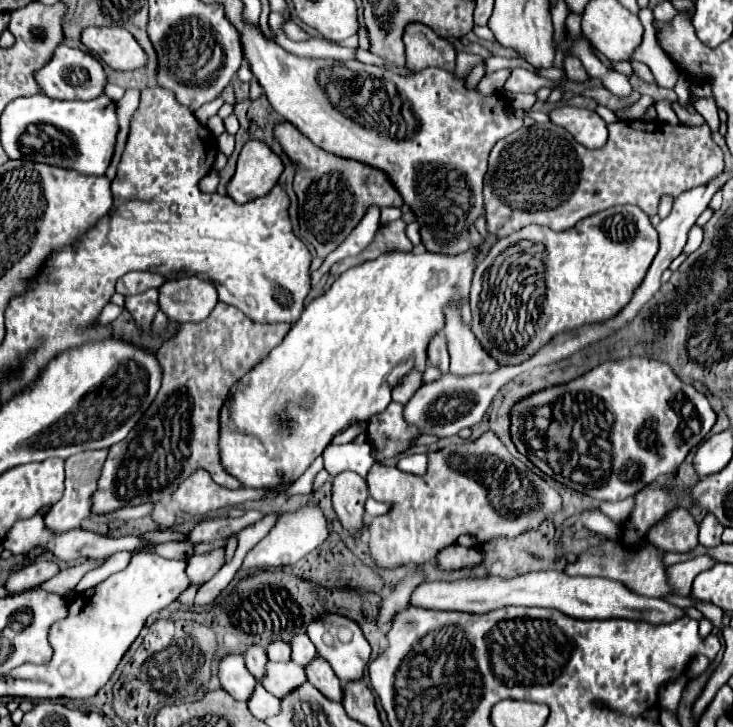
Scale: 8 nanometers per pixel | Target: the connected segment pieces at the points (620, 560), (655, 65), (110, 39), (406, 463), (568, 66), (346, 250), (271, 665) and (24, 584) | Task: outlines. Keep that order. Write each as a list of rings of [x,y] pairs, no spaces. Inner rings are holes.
[[[597,544],[587,548],[575,564],[569,564],[565,568],[565,574],[571,576],[601,576],[609,580],[617,580],[625,584],[631,592],[641,594],[641,596],[651,596],[651,598],[667,598],[675,594],[673,586],[669,584],[667,578],[667,566],[663,564],[663,550],[621,550],[619,546],[611,544]]]
[[[639,18],[639,20],[643,24],[643,28],[645,28],[645,34],[643,34],[643,42],[635,48],[635,52],[631,56],[631,62],[637,60],[637,62],[647,64],[659,86],[673,88],[677,78],[679,78],[679,72],[677,72],[675,64],[667,58],[667,54],[655,42],[655,34],[651,34],[653,18]]]
[[[85,28],[81,32],[83,46],[101,58],[113,70],[137,70],[147,62],[145,52],[125,28]]]
[[[413,454],[413,456],[403,456],[397,462],[397,468],[407,472],[407,474],[415,474],[415,476],[423,476],[427,472],[427,454]]]
[[[565,56],[563,68],[565,68],[567,78],[573,80],[573,82],[583,82],[583,80],[589,78],[587,72],[585,72],[585,68],[583,68],[583,64],[581,64],[579,58],[575,58],[575,56]]]
[[[371,206],[365,214],[365,218],[359,222],[359,226],[347,236],[347,240],[339,246],[339,250],[331,252],[326,257],[321,267],[311,272],[311,286],[315,286],[324,275],[326,275],[331,266],[347,256],[355,256],[361,250],[365,250],[371,244],[371,238],[375,238],[375,230],[379,228],[379,208]]]
[[[267,662],[267,678],[263,678],[261,686],[273,696],[283,698],[303,682],[307,682],[305,672],[295,662]]]
[[[45,560],[45,562],[33,562],[29,566],[25,566],[23,570],[15,572],[9,576],[5,588],[13,594],[19,594],[23,590],[29,590],[49,578],[53,578],[55,574],[59,574],[59,564],[57,562],[51,562],[51,560]]]

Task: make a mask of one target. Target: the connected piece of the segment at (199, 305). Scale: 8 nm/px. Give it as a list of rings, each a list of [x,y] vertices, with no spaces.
[[[197,276],[167,280],[159,288],[159,306],[173,322],[201,322],[217,302],[215,286]]]

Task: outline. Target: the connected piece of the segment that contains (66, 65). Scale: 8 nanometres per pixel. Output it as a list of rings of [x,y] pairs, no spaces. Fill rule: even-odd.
[[[59,44],[51,60],[35,72],[35,80],[43,94],[57,100],[93,100],[103,94],[103,88],[107,82],[101,64],[89,52],[75,50],[65,44]]]

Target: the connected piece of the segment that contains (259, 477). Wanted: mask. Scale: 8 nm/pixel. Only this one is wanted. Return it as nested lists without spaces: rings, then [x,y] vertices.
[[[489,236],[489,240],[483,244],[481,252],[475,252],[471,248],[469,252],[459,254],[459,256],[443,256],[443,254],[431,254],[431,252],[423,252],[423,254],[389,252],[389,254],[379,256],[373,262],[355,266],[355,268],[347,270],[343,276],[339,276],[333,282],[333,286],[321,298],[315,298],[303,310],[301,318],[297,320],[297,324],[291,326],[291,330],[285,336],[285,340],[277,348],[273,348],[271,354],[263,362],[259,362],[259,366],[251,368],[251,372],[247,372],[243,378],[239,378],[237,384],[233,386],[231,398],[229,398],[231,432],[221,432],[221,436],[219,436],[219,458],[223,462],[223,468],[233,478],[237,478],[243,486],[249,486],[249,488],[271,488],[271,486],[277,486],[281,480],[295,482],[309,468],[309,464],[317,456],[323,454],[325,446],[333,440],[335,434],[339,434],[341,430],[345,430],[349,424],[353,424],[357,420],[369,420],[373,414],[379,414],[381,410],[385,410],[387,404],[391,402],[391,390],[401,380],[401,376],[405,376],[413,368],[425,370],[425,366],[427,366],[427,344],[429,344],[433,334],[443,330],[443,308],[449,306],[449,304],[461,308],[461,300],[469,296],[469,286],[471,286],[471,276],[473,276],[475,266],[489,252],[489,242],[495,242],[495,238]]]

